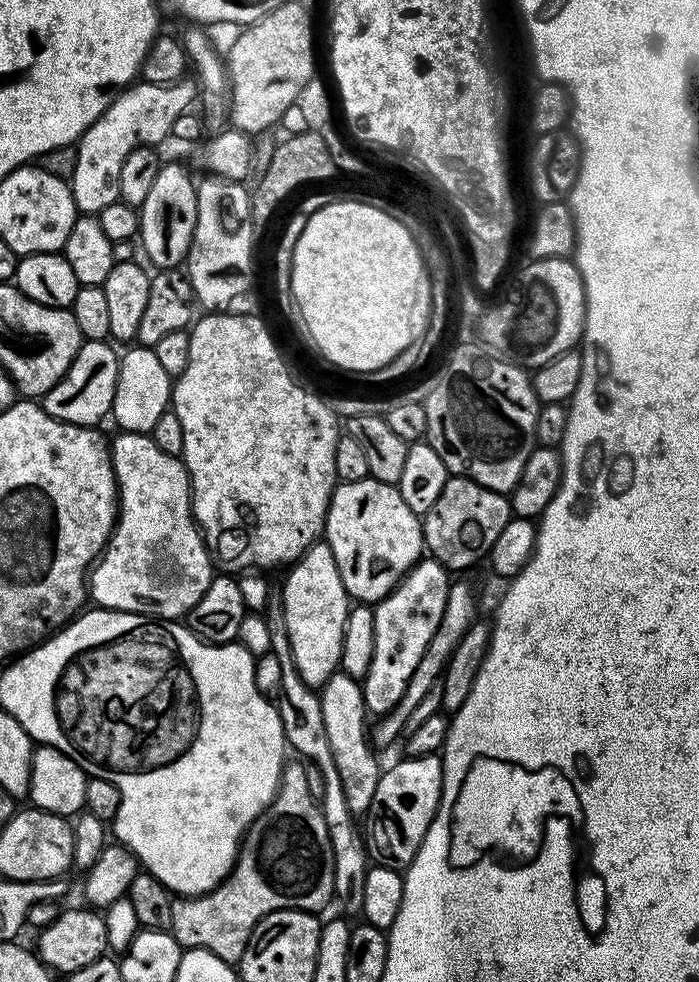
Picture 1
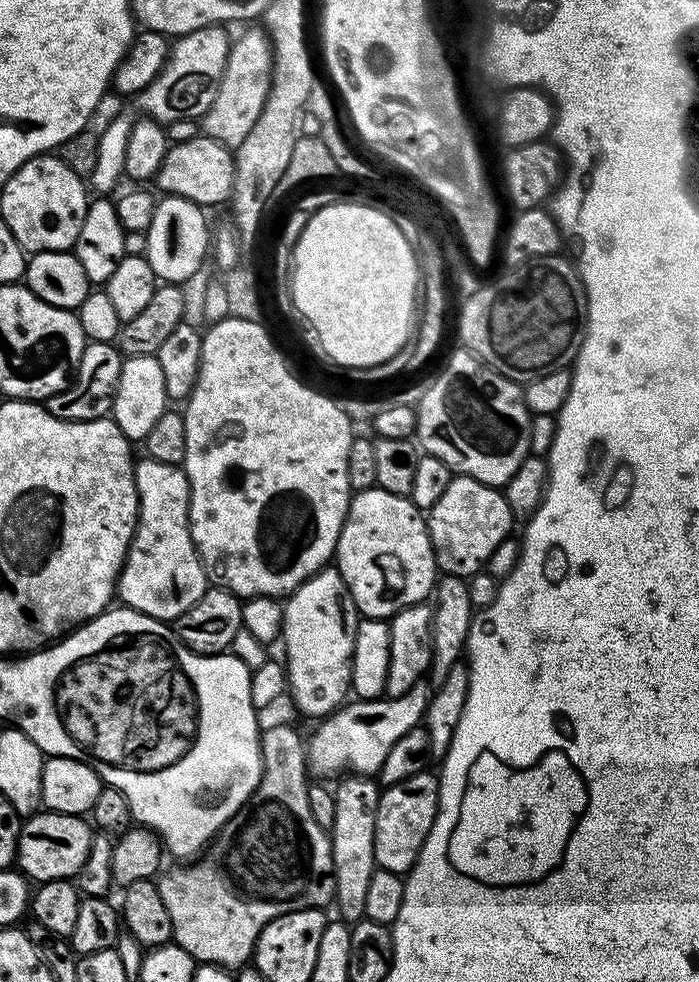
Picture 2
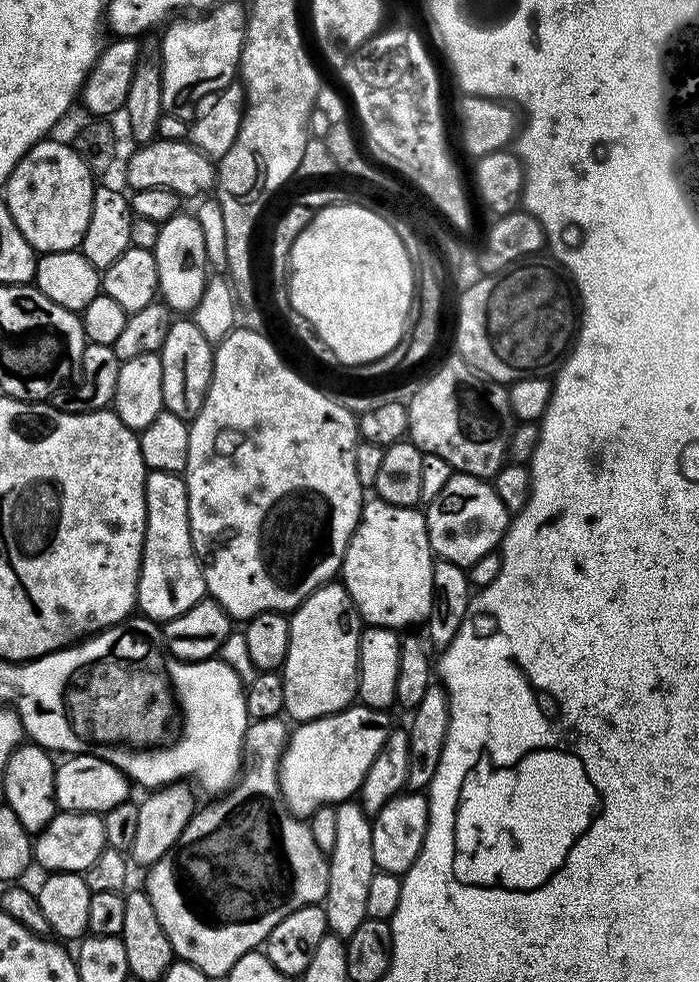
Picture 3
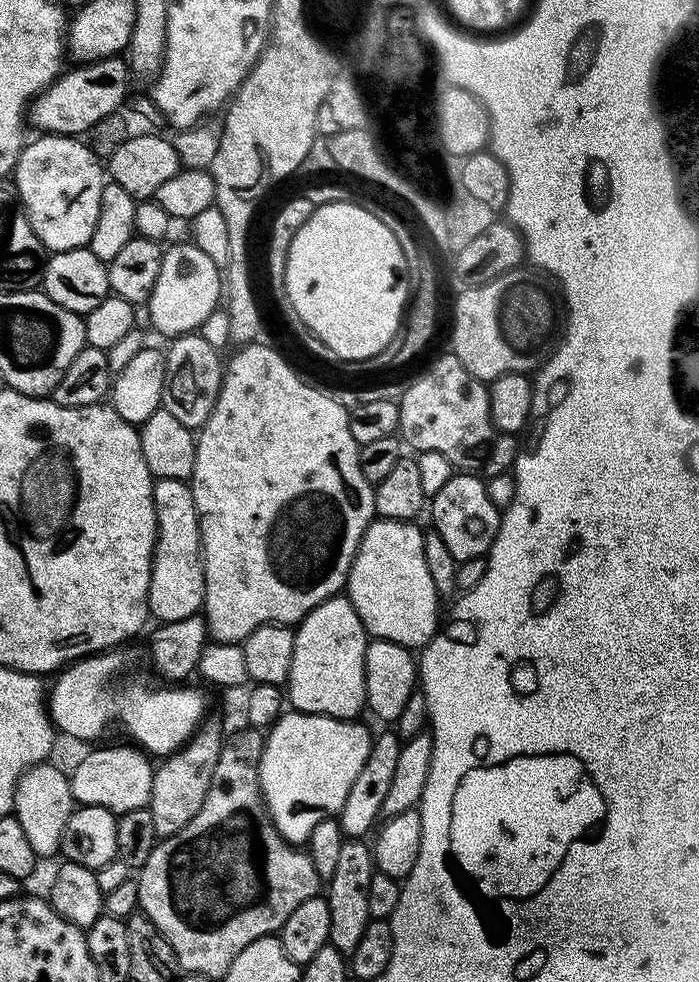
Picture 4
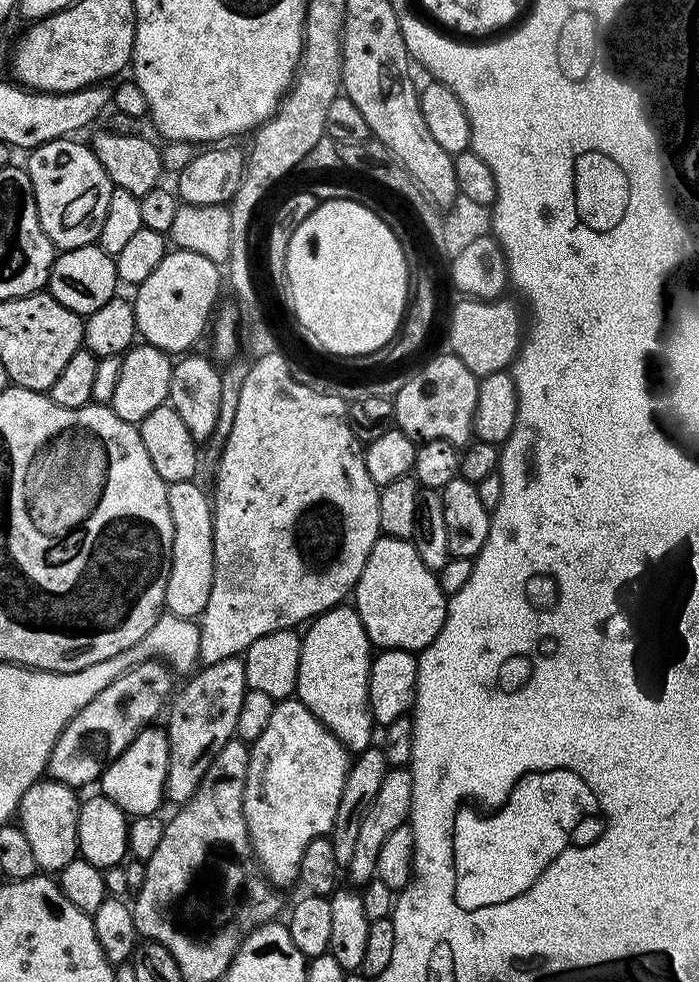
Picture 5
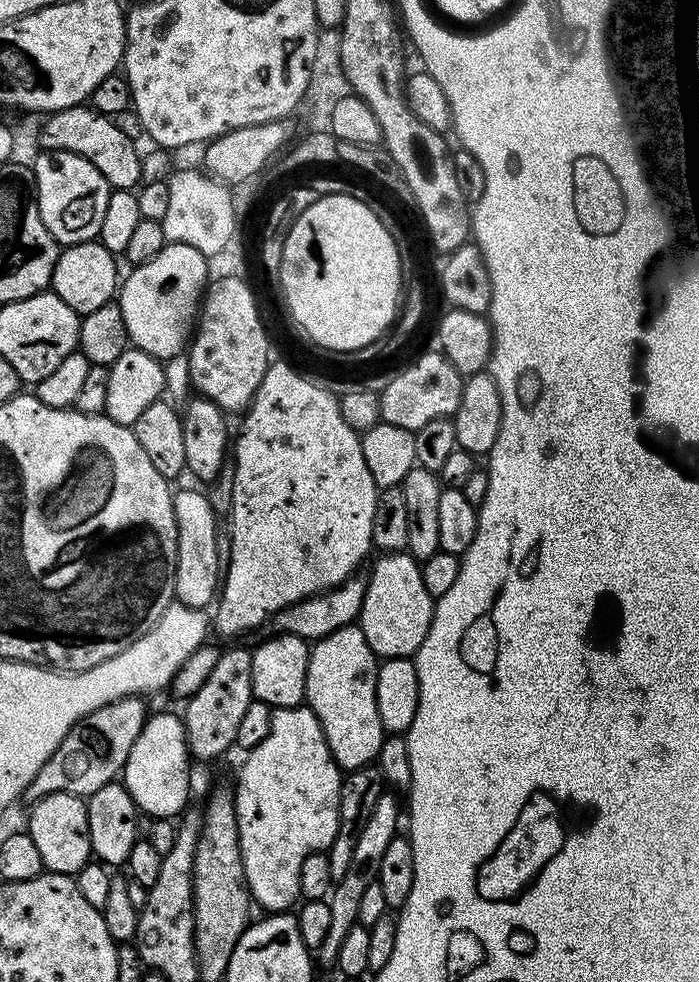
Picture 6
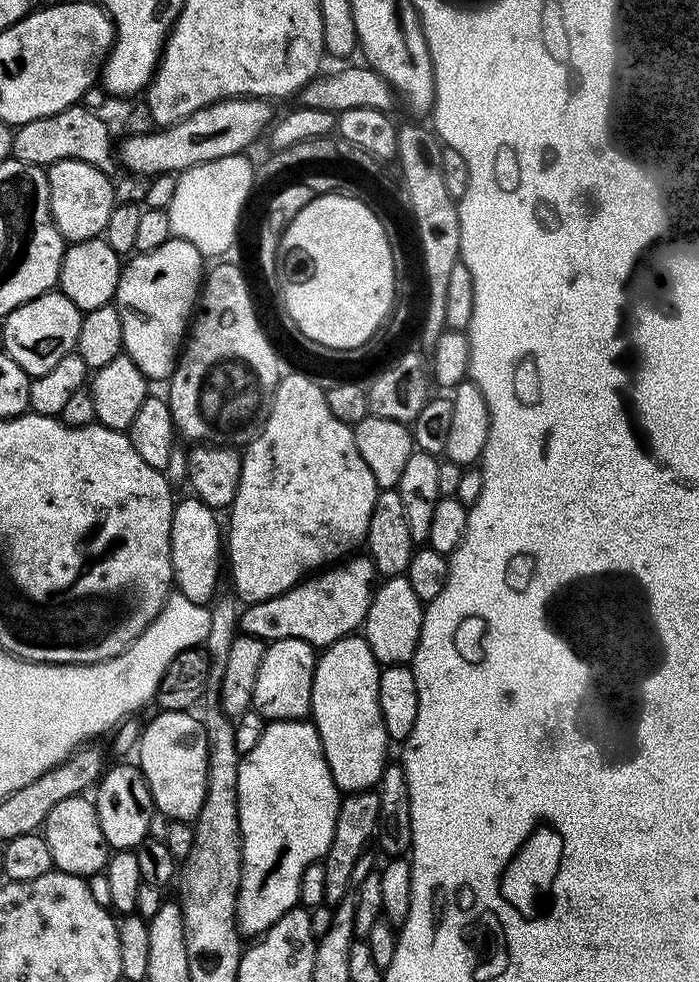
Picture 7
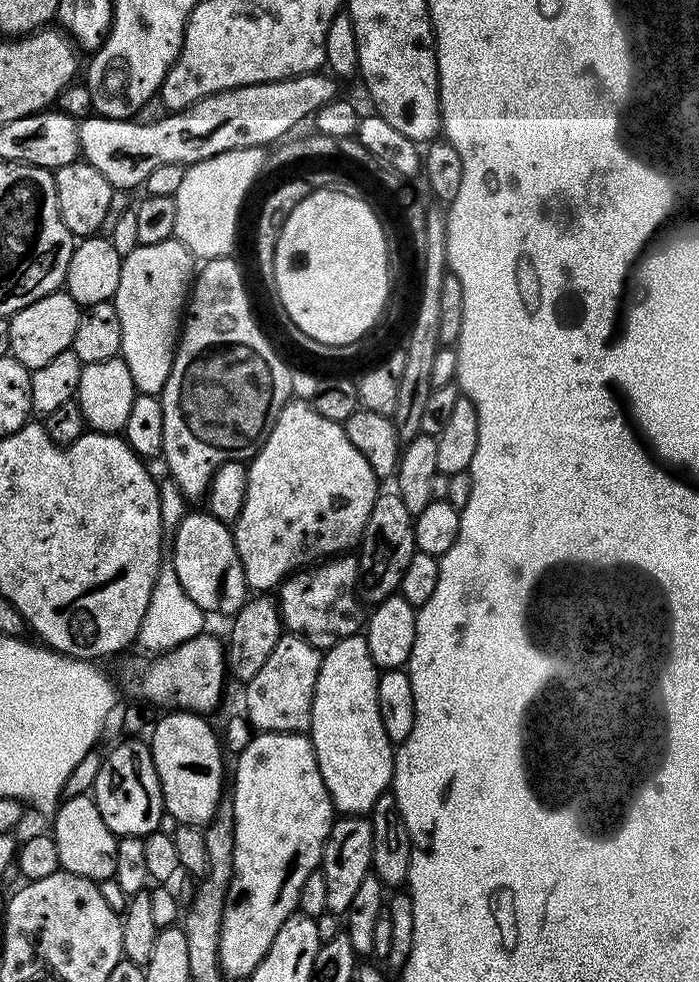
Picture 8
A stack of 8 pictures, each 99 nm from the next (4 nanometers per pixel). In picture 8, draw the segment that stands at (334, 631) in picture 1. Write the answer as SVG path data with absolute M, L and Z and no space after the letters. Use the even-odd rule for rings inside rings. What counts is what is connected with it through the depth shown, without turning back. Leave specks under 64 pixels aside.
M363 635L342 638L323 653L312 699L310 739L316 752L322 782L337 813L363 817L392 782L394 745L382 726L378 706L380 672Z

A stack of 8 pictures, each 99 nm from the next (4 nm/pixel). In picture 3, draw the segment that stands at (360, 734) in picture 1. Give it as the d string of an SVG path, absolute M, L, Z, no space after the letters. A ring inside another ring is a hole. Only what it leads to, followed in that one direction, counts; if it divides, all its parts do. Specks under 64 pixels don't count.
M341 802L335 805L336 825L338 835L334 841L334 850L328 856L328 873L330 882L326 886L326 898L322 905L326 914L329 933L333 936L346 938L362 926L362 922L368 919L366 914L366 897L370 891L370 878L378 871L374 862L374 842L372 841L372 820L370 816L356 802Z

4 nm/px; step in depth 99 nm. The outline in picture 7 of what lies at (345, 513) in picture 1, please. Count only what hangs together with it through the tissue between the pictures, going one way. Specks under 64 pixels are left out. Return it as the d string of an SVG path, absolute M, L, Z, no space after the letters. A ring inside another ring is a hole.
M407 575L389 576L372 593L372 605L364 619L362 635L374 658L384 666L404 666L411 661L420 641L425 605L414 594Z

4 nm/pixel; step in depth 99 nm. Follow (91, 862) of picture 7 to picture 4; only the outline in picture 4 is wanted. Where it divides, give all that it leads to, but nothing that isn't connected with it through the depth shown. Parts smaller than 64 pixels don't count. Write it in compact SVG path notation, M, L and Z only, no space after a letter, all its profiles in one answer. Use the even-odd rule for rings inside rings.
M41 762L25 768L18 778L11 815L18 818L26 839L38 858L57 855L60 843L66 830L66 822L70 822L77 802L72 796L72 782L67 771L55 768L52 762Z

